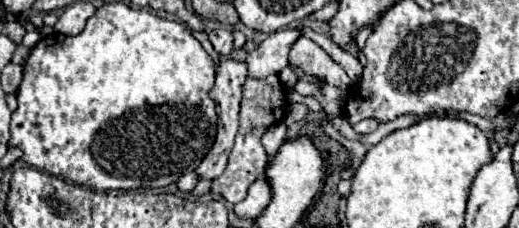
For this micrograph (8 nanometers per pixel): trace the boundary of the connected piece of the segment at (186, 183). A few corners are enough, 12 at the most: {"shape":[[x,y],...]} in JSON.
{"shape":[[195,172],[181,176],[177,181],[178,189],[189,192],[198,183]]}

